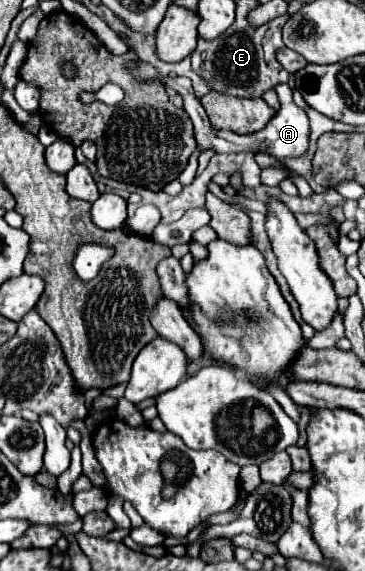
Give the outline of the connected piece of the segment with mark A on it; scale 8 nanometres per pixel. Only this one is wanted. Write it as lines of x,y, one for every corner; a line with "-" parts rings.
139,63
139,77
143,79
153,79
162,83
164,86
171,87
175,89
181,97
183,97
183,109
187,111
187,115
191,117
193,125
195,125
195,139
201,147
201,151
205,149
213,149
215,153
267,153
275,159
295,159
295,157
301,157
307,147
309,147
309,117
303,109
299,109
295,103
293,103
293,97
291,97
291,87
289,85
277,85
275,91
277,91
277,97
281,101
281,109
279,113
275,113
275,117
261,129
261,131
255,131
255,133
249,133
249,135
237,135
233,131
219,131
215,129
205,111
203,111
203,105
201,101
195,97
193,93
193,87
191,87
191,81
187,77
162,77
153,69
151,65
147,63

